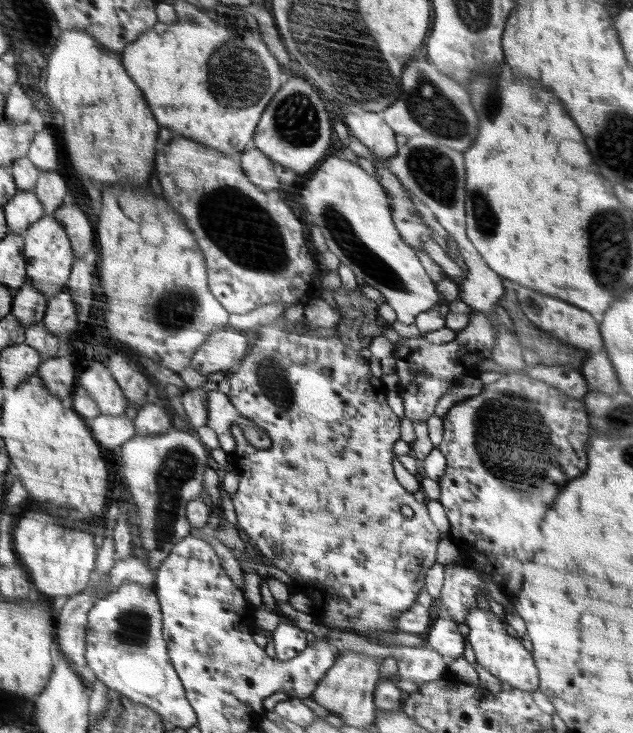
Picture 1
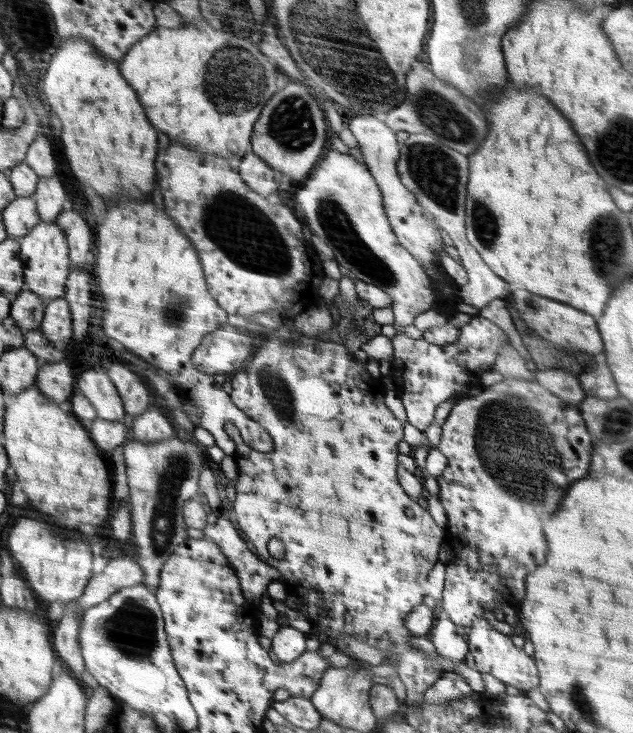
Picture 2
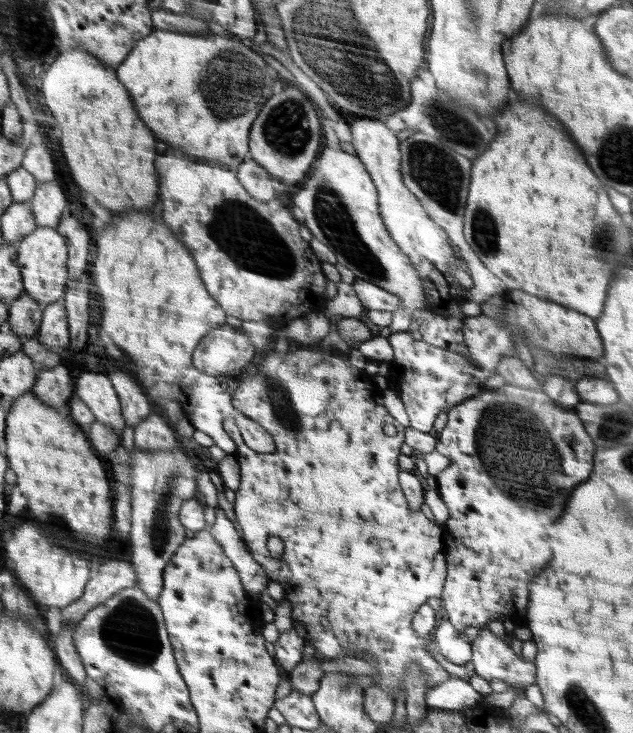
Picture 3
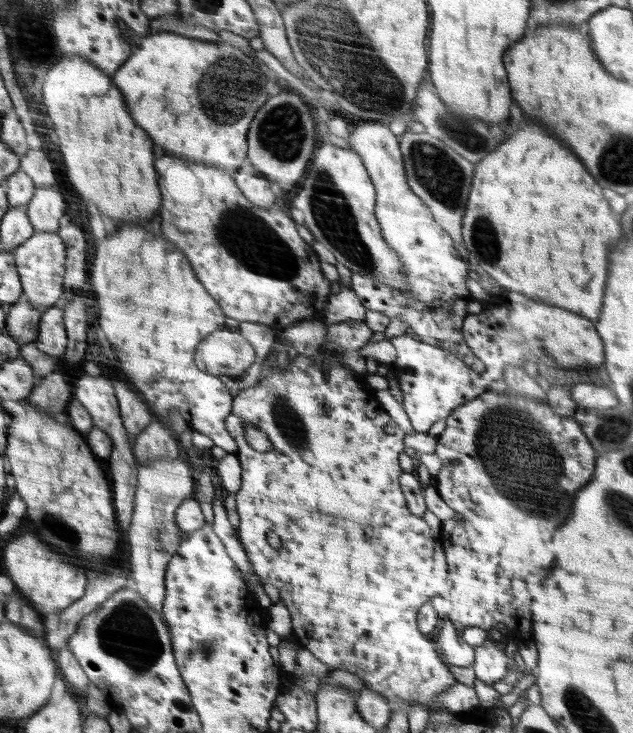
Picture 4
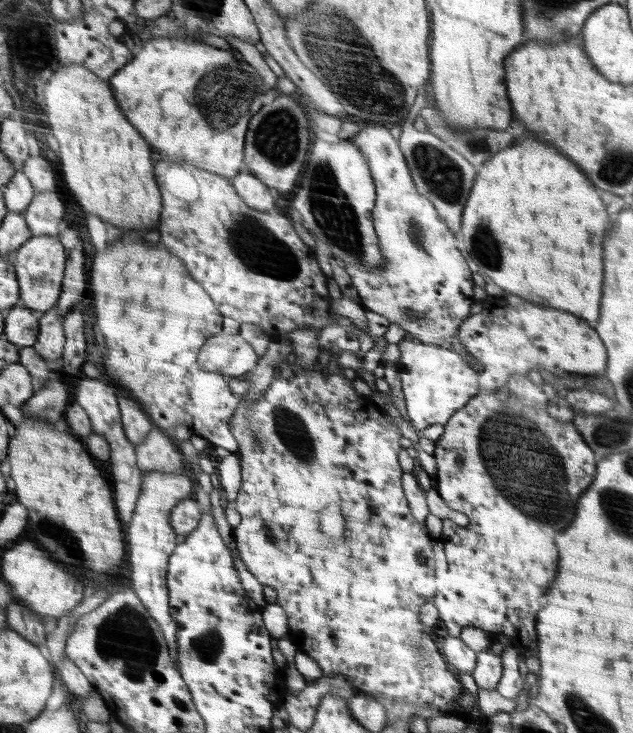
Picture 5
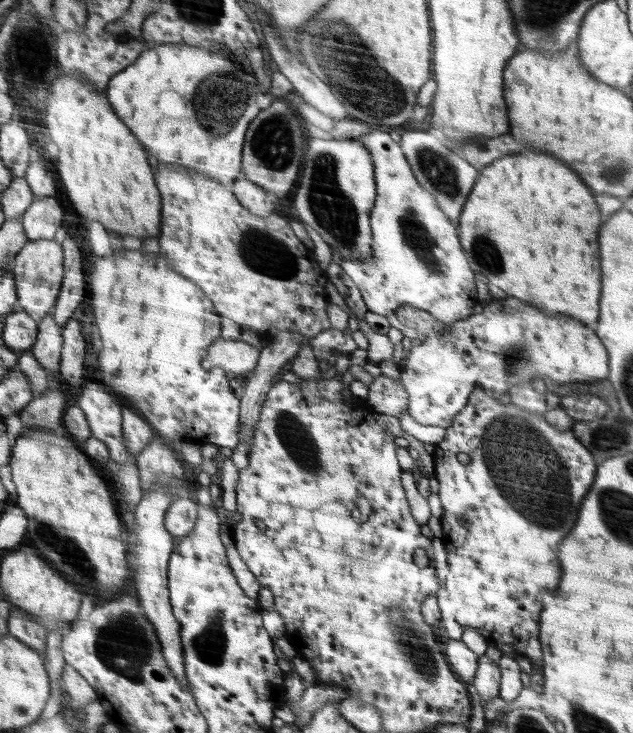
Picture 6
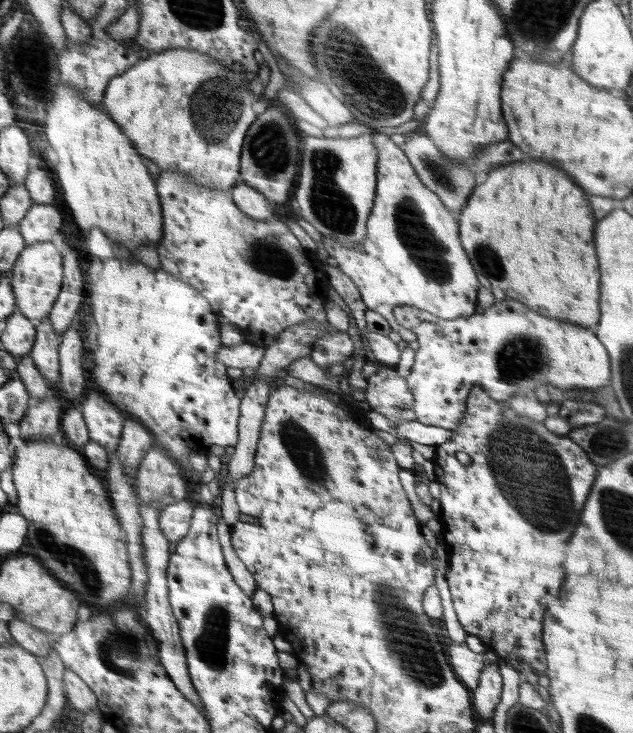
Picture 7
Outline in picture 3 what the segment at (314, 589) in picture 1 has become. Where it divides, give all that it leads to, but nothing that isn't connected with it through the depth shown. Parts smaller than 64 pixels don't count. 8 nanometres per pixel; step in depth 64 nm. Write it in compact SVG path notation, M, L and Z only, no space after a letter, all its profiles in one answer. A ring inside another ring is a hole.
M319 345L315 346L315 348L318 348L318 350L314 350L314 348L300 348L294 350L298 350L298 352L288 352L288 354L280 355L277 351L274 350L274 346L271 346L271 348L267 351L266 354L263 354L263 356L258 356L256 360L253 362L254 365L257 365L258 370L256 375L252 377L248 377L247 373L244 372L240 376L237 376L231 380L231 383L236 386L236 393L232 395L232 402L234 405L234 408L241 412L244 416L247 416L250 418L250 420L253 420L254 422L259 423L262 428L265 428L268 433L272 436L273 441L275 442L276 450L271 453L258 453L257 451L252 451L249 447L247 447L247 444L243 441L243 437L241 432L239 431L239 428L232 424L231 422L228 422L225 424L225 430L230 434L230 436L233 438L233 441L237 443L237 460L239 462L239 469L240 469L240 476L241 481L239 484L239 489L235 491L235 503L234 503L234 512L238 521L238 526L240 526L240 530L242 530L241 537L244 539L244 542L247 544L247 549L250 551L250 554L252 555L252 558L257 561L257 563L267 572L267 576L269 576L270 582L277 582L283 589L284 594L283 598L286 598L286 600L290 601L290 604L292 605L292 620L293 620L293 628L298 631L298 635L302 636L302 639L306 640L306 644L310 643L313 646L313 653L315 653L316 656L319 656L320 658L323 658L323 660L329 660L329 659L342 659L344 657L346 658L356 658L363 660L364 662L367 662L368 664L372 665L376 669L376 674L370 679L372 680L372 686L377 686L378 688L381 688L384 690L384 693L388 693L390 697L396 699L396 693L398 693L399 688L405 688L405 682L404 677L406 671L408 671L408 667L410 667L410 663L412 661L416 661L416 665L422 669L422 673L425 673L427 676L427 689L426 693L428 693L428 690L431 688L435 688L435 686L438 686L441 684L441 682L444 682L446 680L449 680L451 677L451 674L448 674L446 670L437 662L436 658L432 656L432 653L426 648L426 642L420 638L420 635L417 634L417 632L414 630L413 626L413 617L415 614L417 614L417 610L424 605L424 602L428 600L428 594L426 594L426 580L428 580L428 576L430 576L430 573L432 572L432 560L434 560L434 557L440 550L442 550L442 540L440 538L443 537L443 528L438 528L438 524L432 523L432 521L428 520L426 516L424 516L424 513L420 510L415 510L412 512L412 522L410 522L410 510L408 510L408 504L406 504L406 498L404 498L404 494L402 494L402 487L399 483L399 460L398 457L400 456L400 446L404 444L404 430L405 427L400 425L400 423L396 422L388 412L386 412L386 408L382 406L382 391L383 389L380 388L375 382L372 382L372 375L368 375L364 372L364 370L359 370L357 367L354 367L351 364L348 364L346 360L342 360L340 356L336 356L336 354L332 354L332 349L334 346L331 346L330 348L321 347ZM386 424L392 424L394 428L396 428L396 434L394 436L388 436L388 434L384 434L384 426ZM264 534L266 534L266 538L268 536L278 536L278 538L282 538L282 542L284 542L284 552L282 552L282 556L280 556L280 560L278 558L272 558L269 551L264 552L266 550L266 546L264 546Z

